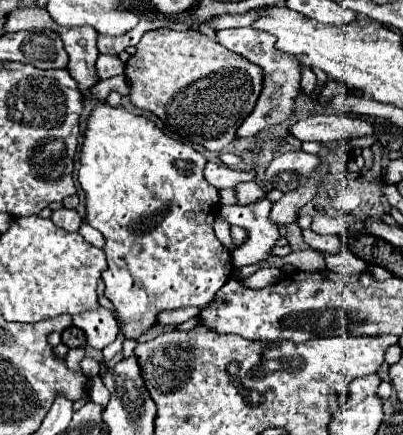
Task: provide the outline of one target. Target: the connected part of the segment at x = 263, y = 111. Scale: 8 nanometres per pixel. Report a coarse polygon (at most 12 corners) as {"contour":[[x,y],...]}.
{"contour":[[252,27],[222,29],[222,47],[254,61],[264,87],[236,137],[290,117],[300,63]]}

